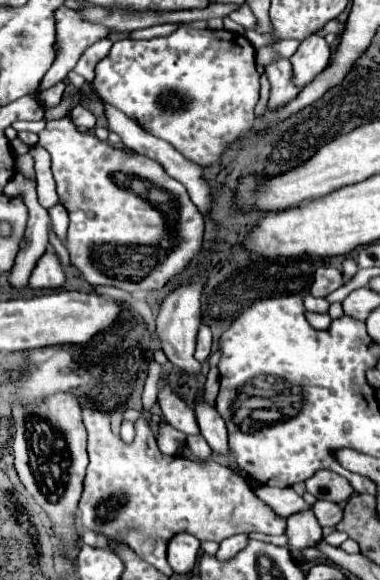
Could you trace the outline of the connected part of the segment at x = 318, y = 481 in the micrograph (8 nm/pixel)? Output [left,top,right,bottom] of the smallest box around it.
[306,470,354,504]

